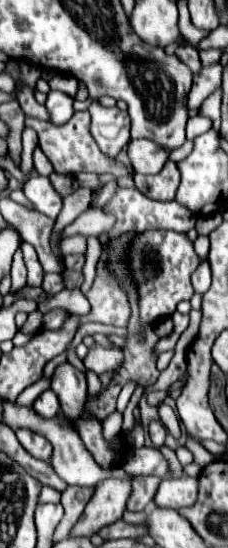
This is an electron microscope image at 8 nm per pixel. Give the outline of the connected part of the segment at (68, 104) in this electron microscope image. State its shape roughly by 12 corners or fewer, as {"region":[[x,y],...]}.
{"region":[[49,91],[51,123],[63,125],[75,113],[73,97]]}

